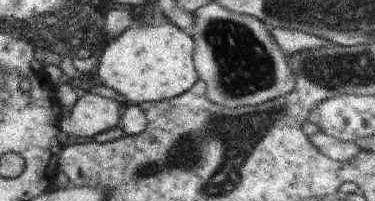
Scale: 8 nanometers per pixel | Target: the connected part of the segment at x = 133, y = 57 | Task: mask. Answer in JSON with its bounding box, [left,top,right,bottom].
[93,23,200,103]

